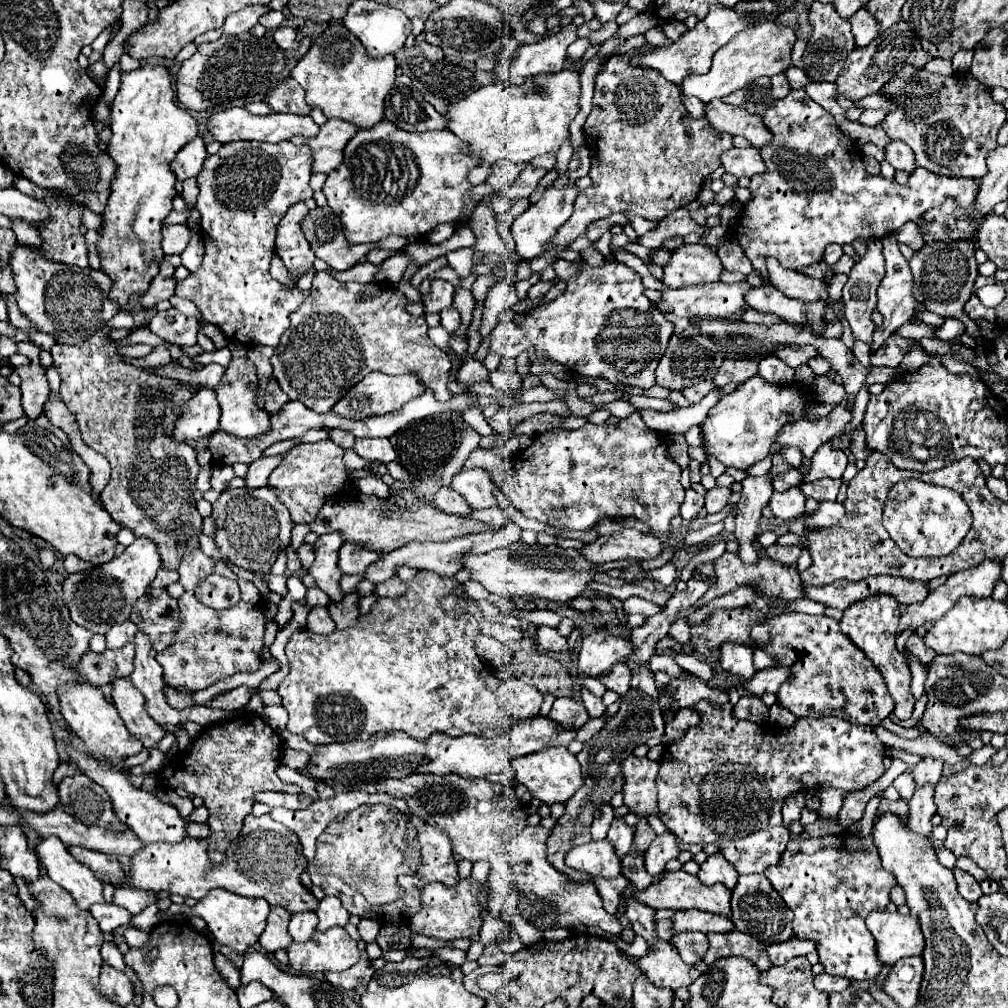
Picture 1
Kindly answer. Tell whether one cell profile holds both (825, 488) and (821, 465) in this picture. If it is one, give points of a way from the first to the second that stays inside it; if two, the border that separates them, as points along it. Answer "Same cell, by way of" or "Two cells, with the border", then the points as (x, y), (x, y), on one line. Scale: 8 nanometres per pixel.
Two cells, with the border (803, 482), (809, 483), (827, 478), (833, 480), (841, 479)

